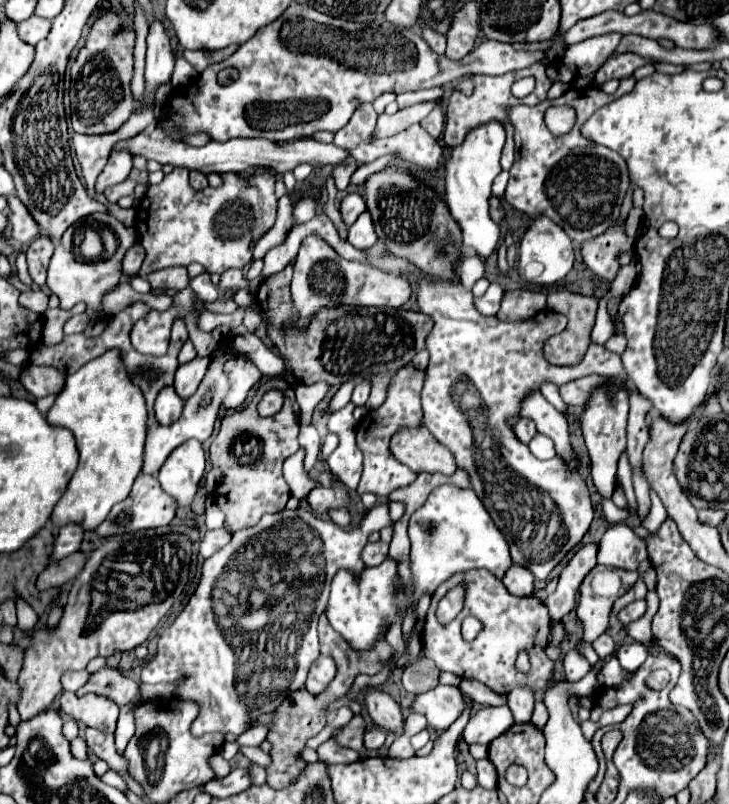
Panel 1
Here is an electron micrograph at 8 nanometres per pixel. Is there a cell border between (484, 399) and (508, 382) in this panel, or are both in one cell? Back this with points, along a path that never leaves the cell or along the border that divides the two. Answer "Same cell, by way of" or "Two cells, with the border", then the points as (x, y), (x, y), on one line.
Same cell, by way of (501, 397)

